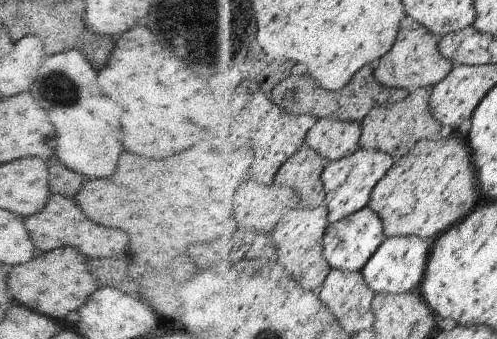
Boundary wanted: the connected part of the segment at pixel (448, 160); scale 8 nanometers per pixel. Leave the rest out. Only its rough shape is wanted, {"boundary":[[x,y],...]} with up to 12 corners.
{"boundary":[[464,138],[422,140],[375,189],[387,237],[437,239],[478,186]]}

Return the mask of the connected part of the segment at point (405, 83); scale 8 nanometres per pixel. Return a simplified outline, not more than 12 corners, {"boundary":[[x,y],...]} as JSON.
{"boundary":[[415,21],[377,63],[385,86],[436,87],[456,63]]}

